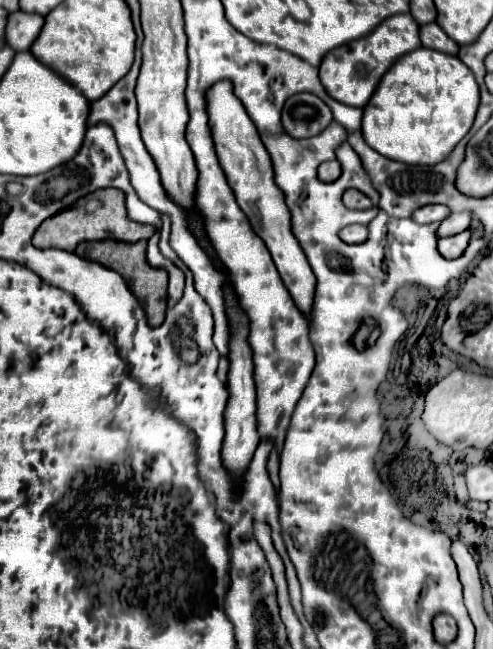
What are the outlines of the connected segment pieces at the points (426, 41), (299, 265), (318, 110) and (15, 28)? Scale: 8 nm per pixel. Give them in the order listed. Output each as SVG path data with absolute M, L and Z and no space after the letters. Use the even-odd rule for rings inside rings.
M436 22L420 26L420 40L422 40L422 46L438 50L438 52L456 54L460 50L460 46Z
M222 80L210 88L208 96L208 116L210 116L210 128L214 146L220 158L220 166L226 172L228 184L236 194L238 206L248 216L254 232L264 240L268 246L272 260L280 272L280 278L284 286L288 288L296 308L302 312L306 320L312 318L312 304L314 304L314 292L316 292L316 276L306 260L306 254L296 240L292 232L292 216L286 206L284 192L274 182L274 170L270 154L266 152L258 130L250 116L246 114L242 102L232 94L232 84L228 80ZM226 126L226 134L224 128Z
M302 92L286 100L282 126L294 138L312 138L332 122L332 110L314 94Z
M22 10L12 12L6 26L6 40L16 52L28 50L32 42L38 38L42 26L44 26L44 16L28 14Z

